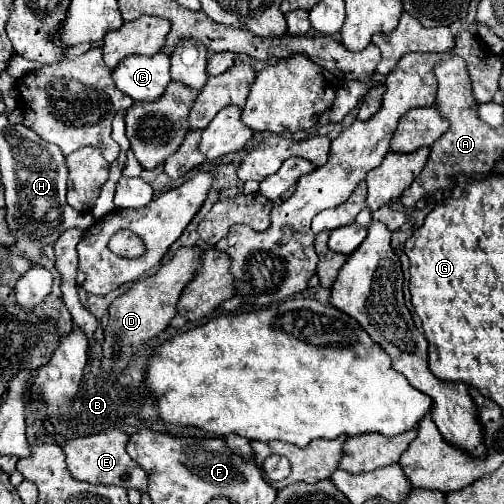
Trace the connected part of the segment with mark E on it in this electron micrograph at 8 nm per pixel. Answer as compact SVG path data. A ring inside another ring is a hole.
M107 429L97 435L71 439L65 445L67 455L67 469L71 475L85 483L101 483L101 485L119 485L119 487L133 487L139 491L147 491L147 473L139 469L139 465L133 463L133 459L127 453L127 433L119 429Z

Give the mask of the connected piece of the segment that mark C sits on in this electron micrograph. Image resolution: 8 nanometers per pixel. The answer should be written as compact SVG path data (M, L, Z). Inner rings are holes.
M129 55L111 73L115 87L135 101L155 101L171 81L169 55Z

